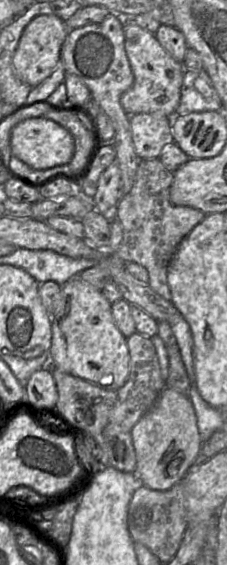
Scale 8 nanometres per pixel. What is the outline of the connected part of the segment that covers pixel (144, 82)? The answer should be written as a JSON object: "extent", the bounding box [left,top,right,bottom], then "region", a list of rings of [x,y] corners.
{"extent":[120,22,186,119],"region":[[[131,22],[124,23],[124,47],[134,76],[133,85],[120,98],[124,111],[129,116],[161,113],[173,119],[180,101],[183,75],[186,70],[183,63],[167,53],[154,34]]]}

